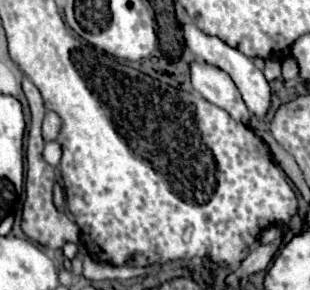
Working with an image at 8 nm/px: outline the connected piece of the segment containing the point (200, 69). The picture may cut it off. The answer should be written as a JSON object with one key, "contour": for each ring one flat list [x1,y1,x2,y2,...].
{"contour":[[196,60,190,66,192,72,192,86,196,92,200,92,208,102,224,108,234,120,244,122,244,126,250,126,250,110,244,106,244,100,240,98,240,92,236,90,234,82,224,74,220,68,214,68,206,62]]}

